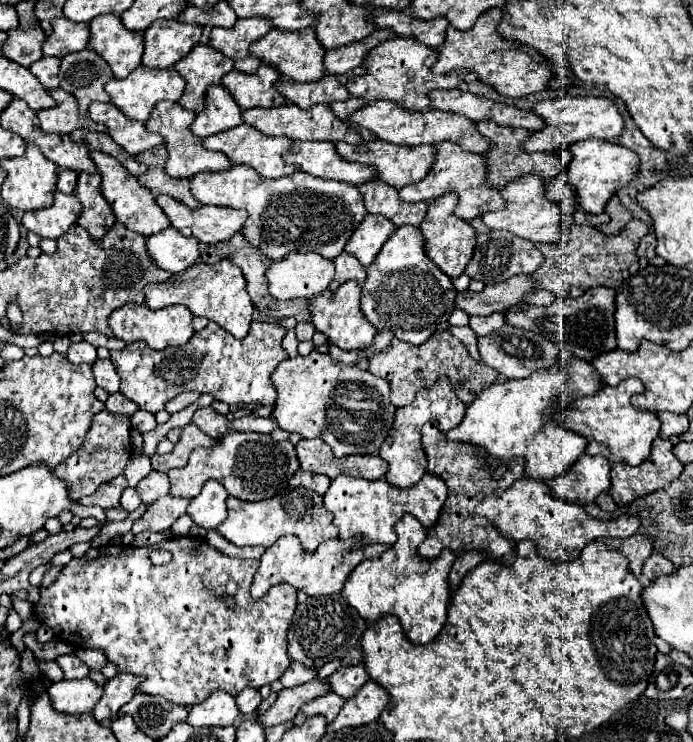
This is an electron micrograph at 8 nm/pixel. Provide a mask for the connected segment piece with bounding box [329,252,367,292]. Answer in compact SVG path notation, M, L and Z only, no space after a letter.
M343 252L341 256L337 256L335 260L335 278L333 278L333 282L329 284L329 290L331 292L335 292L343 282L347 282L347 280L357 280L357 282L363 282L365 278L367 278L367 274L365 274L365 268L353 258L353 256L349 256L347 252Z

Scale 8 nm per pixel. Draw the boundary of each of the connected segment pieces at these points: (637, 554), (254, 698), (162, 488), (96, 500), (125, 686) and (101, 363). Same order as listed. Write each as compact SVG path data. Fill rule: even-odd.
M633 534L633 536L623 538L623 540L619 540L619 538L613 538L613 540L611 540L611 538L601 538L601 542L609 544L611 548L619 550L621 554L625 554L627 560L629 560L631 572L633 572L637 578L641 578L641 568L643 568L645 560L647 560L647 558L651 556L651 552L653 552L653 544L651 544L649 536Z
M245 688L241 694L235 696L235 700L237 700L237 708L241 714L253 714L257 706L261 704L261 694L255 688Z
M153 470L149 476L145 476L137 484L135 490L141 496L143 504L151 504L151 500L157 500L157 498L169 494L169 478L167 478L167 474L161 474L161 472Z
M117 476L109 482L101 484L95 494L81 498L81 504L85 504L85 506L95 504L95 506L101 506L101 508L115 508L115 506L119 506L119 498L121 498L121 492L125 488L127 488L127 478Z
M119 672L117 676L109 678L103 686L103 696L101 700L95 704L93 708L93 716L97 722L103 722L107 718L117 716L119 708L123 704L127 704L131 700L131 696L135 694L137 684L141 682L141 676L133 676L133 674L123 674Z
M97 360L93 364L93 374L95 374L97 386L105 388L109 394L119 390L119 376L117 376L111 360Z

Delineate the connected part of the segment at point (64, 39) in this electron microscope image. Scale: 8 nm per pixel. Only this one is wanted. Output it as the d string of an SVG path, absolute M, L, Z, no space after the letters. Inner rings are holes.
M65 16L53 20L53 34L43 44L43 56L63 58L71 52L85 50L89 44L89 26L77 24Z

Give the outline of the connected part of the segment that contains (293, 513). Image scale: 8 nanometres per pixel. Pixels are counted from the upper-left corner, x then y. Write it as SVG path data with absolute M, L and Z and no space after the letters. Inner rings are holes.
M287 488L273 498L259 502L241 502L235 496L227 498L229 516L217 526L235 546L273 546L281 536L297 536L305 552L315 552L323 542L337 538L337 528L331 524L331 512L323 504L323 496L307 488Z

